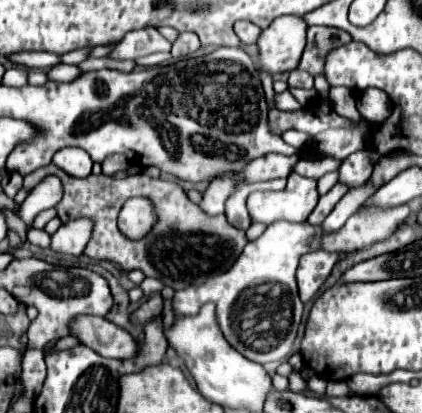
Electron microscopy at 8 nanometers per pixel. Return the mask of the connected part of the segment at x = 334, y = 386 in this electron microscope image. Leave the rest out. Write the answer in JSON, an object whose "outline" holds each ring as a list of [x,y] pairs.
{"outline":[[[328,381],[326,387],[326,395],[328,397],[338,397],[338,395],[348,395],[350,387],[346,385],[346,381]]]}

